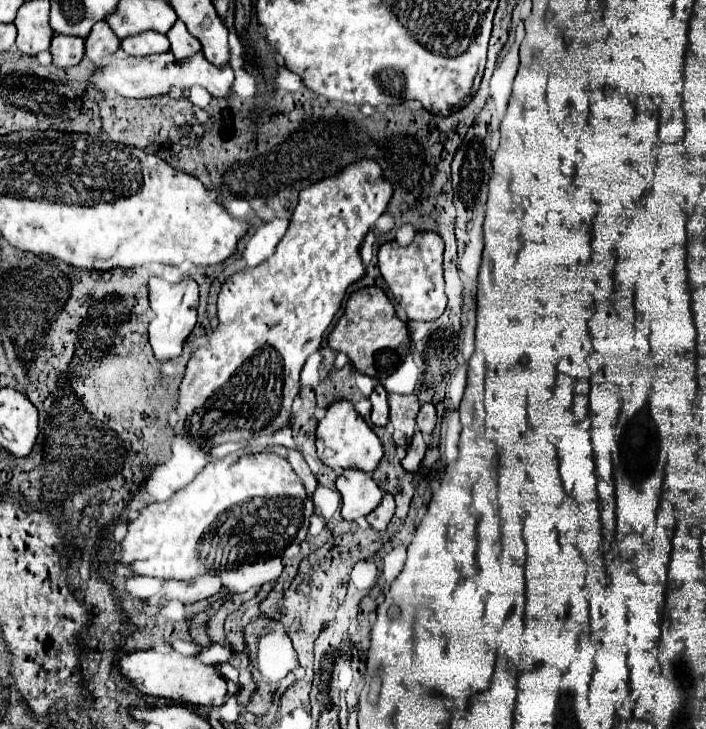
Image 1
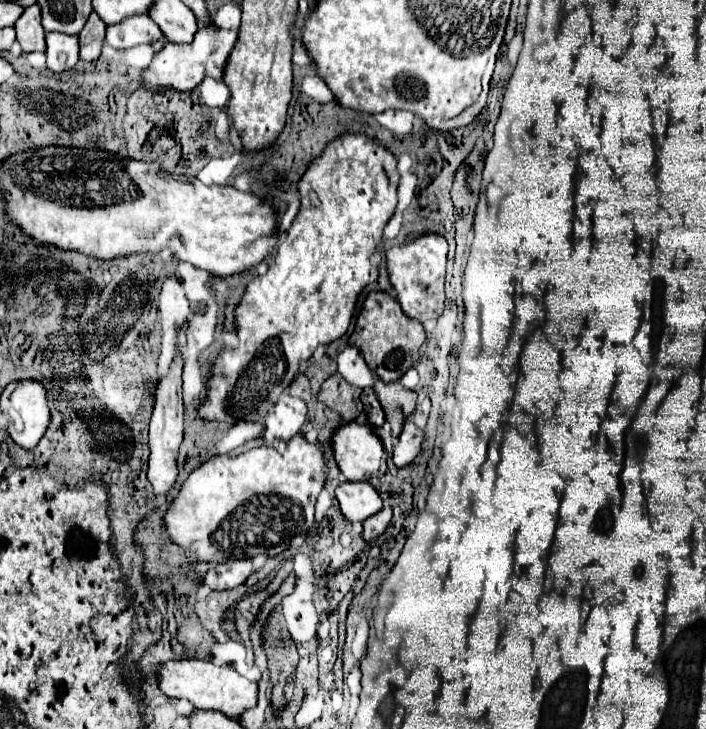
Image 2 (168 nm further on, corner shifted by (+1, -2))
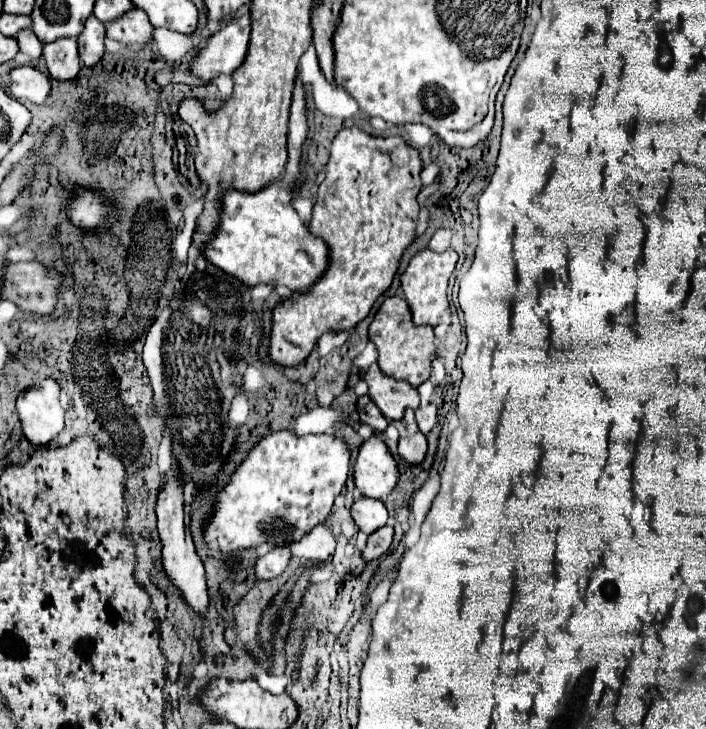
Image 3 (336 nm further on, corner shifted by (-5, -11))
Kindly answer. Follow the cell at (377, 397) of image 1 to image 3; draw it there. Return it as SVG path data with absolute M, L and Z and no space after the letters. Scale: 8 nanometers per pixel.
M361 396L357 400L357 412L361 416L361 422L369 424L377 432L383 432L389 426L389 420L379 412L379 408L373 404L373 400L369 396Z

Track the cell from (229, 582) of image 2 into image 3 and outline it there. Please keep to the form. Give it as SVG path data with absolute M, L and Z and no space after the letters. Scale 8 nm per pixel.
M291 544L273 548L265 556L259 556L257 566L255 566L257 580L271 580L271 578L283 574L287 564L289 564L289 560L291 560Z

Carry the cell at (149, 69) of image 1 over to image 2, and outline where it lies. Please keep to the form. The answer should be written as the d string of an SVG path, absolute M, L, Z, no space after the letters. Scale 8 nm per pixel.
M201 27L195 33L193 43L167 43L159 53L153 55L151 65L143 71L143 87L147 87L149 91L159 91L159 89L191 91L205 77L215 77L221 81L229 53L235 45L235 39L237 39L235 31L223 31L217 27Z

